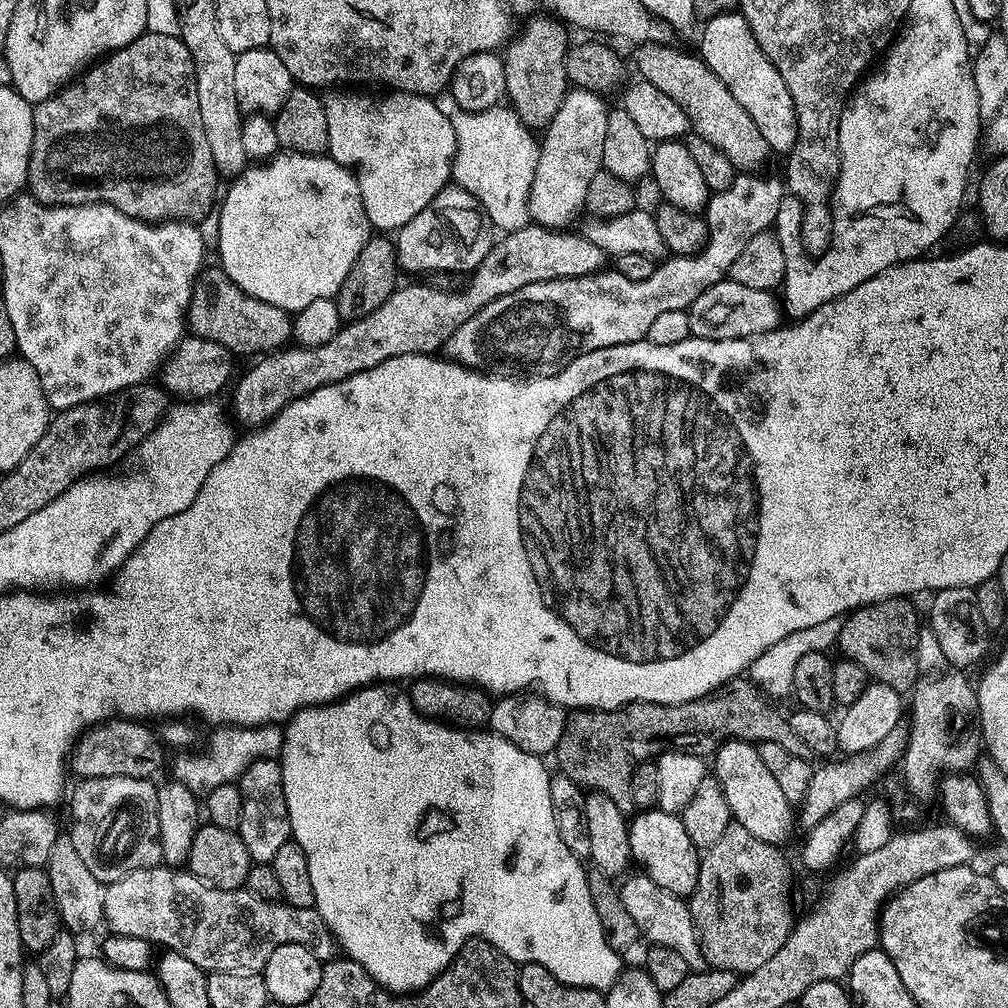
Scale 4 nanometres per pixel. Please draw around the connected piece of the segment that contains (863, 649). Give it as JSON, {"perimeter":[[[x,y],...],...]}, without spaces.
{"perimeter":[[[906,596],[879,600],[865,608],[847,613],[840,631],[838,648],[847,659],[858,662],[862,670],[878,684],[885,684],[901,694],[911,693],[918,678],[918,634],[922,627],[913,601]]]}

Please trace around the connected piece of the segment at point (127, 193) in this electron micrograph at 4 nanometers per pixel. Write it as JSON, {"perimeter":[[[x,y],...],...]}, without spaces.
{"perimeter":[[[145,31],[144,35],[134,38],[134,42],[130,42],[125,48],[110,52],[99,62],[93,63],[83,75],[65,84],[49,100],[43,100],[41,104],[35,105],[32,117],[34,118],[34,142],[30,150],[27,187],[31,195],[43,204],[109,204],[122,210],[122,214],[130,218],[149,222],[165,220],[199,222],[213,211],[217,203],[218,173],[214,166],[214,158],[210,155],[210,146],[206,142],[206,130],[202,130],[202,114],[198,111],[198,82],[194,74],[194,62],[190,58],[190,50],[186,50],[179,36]]]}

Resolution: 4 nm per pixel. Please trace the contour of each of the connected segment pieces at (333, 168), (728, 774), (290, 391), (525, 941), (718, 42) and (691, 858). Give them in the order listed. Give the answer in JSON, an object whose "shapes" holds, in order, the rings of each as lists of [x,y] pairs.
{"shapes":[[[[284,150],[267,162],[253,163],[229,184],[228,193],[223,193],[218,204],[220,221],[215,242],[220,248],[218,264],[223,272],[246,295],[284,308],[289,314],[302,311],[318,298],[333,299],[346,282],[354,258],[374,232],[355,175],[327,154],[307,156]]],[[[727,740],[716,749],[715,760],[714,775],[722,786],[722,794],[726,794],[733,821],[742,825],[756,840],[773,846],[781,845],[791,824],[794,824],[794,808],[786,794],[782,794],[769,768],[762,763],[762,758],[758,758],[756,744],[747,740]]],[[[529,223],[527,228],[509,232],[500,238],[504,240],[497,239],[493,243],[484,261],[471,273],[472,285],[465,292],[443,292],[428,284],[408,284],[405,288],[403,285],[397,287],[374,314],[345,323],[340,332],[334,334],[330,342],[322,342],[322,346],[285,346],[278,352],[261,355],[253,363],[257,364],[240,381],[235,381],[236,389],[235,384],[231,389],[237,422],[245,424],[248,430],[259,429],[275,419],[288,404],[322,386],[362,374],[362,370],[370,370],[390,358],[439,353],[462,322],[485,308],[491,300],[522,290],[522,286],[599,273],[606,263],[604,252],[584,235],[576,233],[575,236],[568,231]]],[[[373,682],[363,688],[357,688],[354,692],[349,692],[347,696],[333,700],[331,704],[315,704],[309,708],[303,708],[301,712],[295,712],[292,719],[287,721],[284,728],[284,745],[279,754],[280,769],[282,770],[282,786],[286,794],[286,806],[288,807],[288,817],[292,827],[292,839],[302,850],[306,850],[306,862],[310,862],[310,883],[314,885],[314,898],[316,899],[316,913],[323,918],[327,926],[337,938],[337,943],[342,947],[345,957],[362,965],[374,979],[377,984],[387,988],[389,992],[397,994],[411,994],[419,992],[425,988],[432,979],[442,975],[444,971],[452,965],[456,955],[460,953],[460,948],[467,940],[483,938],[492,943],[499,952],[509,956],[511,960],[516,961],[517,965],[538,964],[546,966],[554,978],[565,982],[574,982],[578,988],[596,988],[599,990],[609,990],[616,985],[616,981],[622,976],[622,968],[616,963],[619,962],[621,953],[610,946],[606,934],[602,930],[602,922],[598,918],[598,910],[594,910],[594,902],[590,902],[590,886],[588,885],[588,872],[582,863],[582,860],[575,856],[566,848],[562,838],[559,837],[558,822],[556,821],[556,812],[551,804],[551,782],[553,777],[548,774],[548,768],[544,765],[545,761],[541,757],[530,754],[514,742],[496,735],[491,730],[469,730],[459,726],[453,726],[448,722],[441,722],[436,719],[429,719],[423,713],[418,711],[414,702],[408,697],[407,691],[403,687],[397,686],[392,682]]],[[[739,10],[723,12],[717,16],[709,16],[703,21],[704,29],[700,32],[700,49],[698,55],[706,62],[718,78],[722,78],[726,90],[734,94],[738,106],[750,114],[750,118],[758,126],[762,138],[766,138],[769,149],[773,153],[791,152],[798,138],[798,118],[794,110],[794,98],[790,98],[790,90],[786,90],[786,82],[782,82],[782,74],[766,58],[762,46],[754,38],[750,30],[750,22]]],[[[659,810],[637,811],[631,817],[628,833],[632,860],[640,863],[644,867],[641,869],[654,878],[662,890],[670,890],[675,896],[691,897],[694,886],[698,886],[701,853],[694,842],[690,842],[690,834],[686,834],[686,826],[682,826],[679,815]]]]}

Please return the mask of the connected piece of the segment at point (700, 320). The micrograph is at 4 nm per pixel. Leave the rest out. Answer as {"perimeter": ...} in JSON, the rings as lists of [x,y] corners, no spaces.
{"perimeter":[[[725,278],[698,294],[691,308],[687,309],[691,335],[707,340],[741,340],[773,332],[782,324],[782,310],[774,297],[772,292],[750,290],[750,286],[738,286],[738,282]]]}

